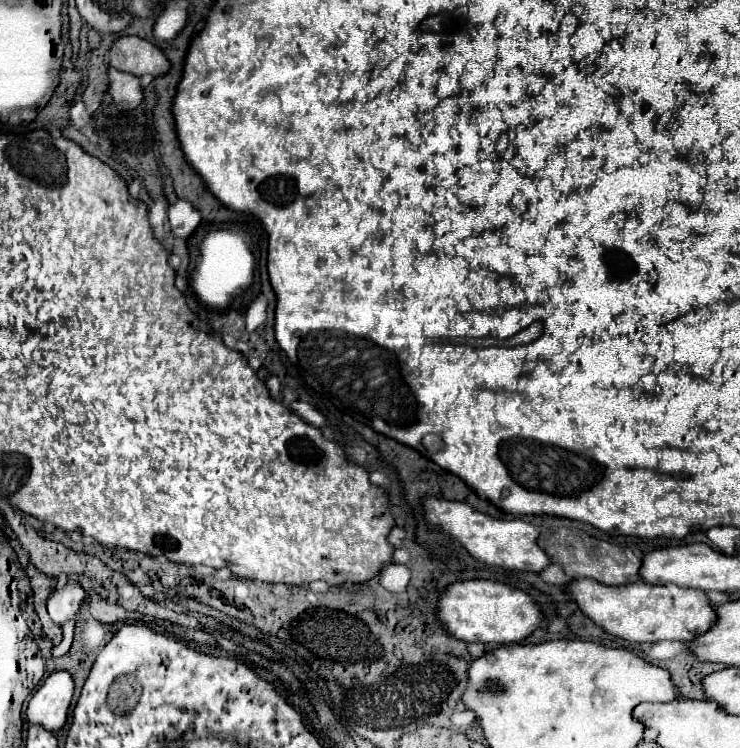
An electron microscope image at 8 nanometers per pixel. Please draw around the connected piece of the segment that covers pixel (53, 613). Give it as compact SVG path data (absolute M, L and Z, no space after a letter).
M69 581L63 591L55 591L55 593L51 593L51 597L47 599L49 617L51 617L57 625L61 625L61 627L63 627L67 621L77 621L77 619L79 619L79 607L81 607L83 597L85 597L85 591L81 589L81 585Z

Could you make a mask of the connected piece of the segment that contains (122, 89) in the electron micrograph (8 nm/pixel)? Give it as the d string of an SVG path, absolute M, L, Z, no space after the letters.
M107 67L107 75L109 75L107 93L113 97L115 105L121 111L129 111L141 103L143 93L139 77L129 75L125 71L115 71L115 67Z

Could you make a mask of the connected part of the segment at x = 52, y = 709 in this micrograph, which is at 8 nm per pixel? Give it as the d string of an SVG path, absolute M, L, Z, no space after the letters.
M67 671L51 673L35 691L27 707L27 721L47 731L59 731L67 721L73 697L73 679Z

